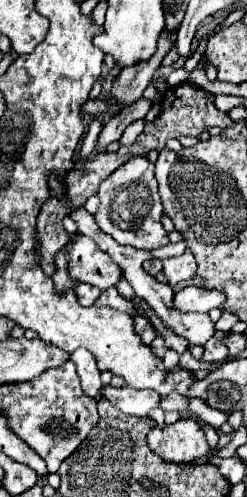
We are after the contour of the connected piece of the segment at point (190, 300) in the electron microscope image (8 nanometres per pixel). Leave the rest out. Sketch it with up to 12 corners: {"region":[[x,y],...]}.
{"region":[[186,287],[174,295],[180,311],[208,313],[224,305],[224,293]]}

